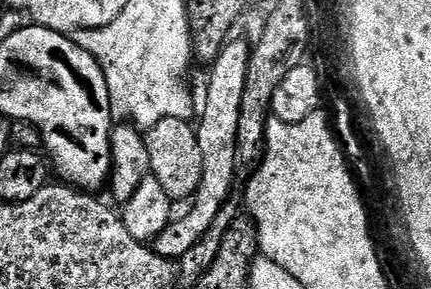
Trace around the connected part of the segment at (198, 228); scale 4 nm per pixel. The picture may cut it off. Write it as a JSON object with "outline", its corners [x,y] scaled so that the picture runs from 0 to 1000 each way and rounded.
{"outline":[[[527,142],[506,204],[492,218],[497,242],[487,256],[487,287],[478,298],[478,356],[466,356],[469,412],[455,422],[464,540],[469,543],[469,619],[459,654],[439,702],[441,730],[425,754],[406,751],[353,837],[360,879],[376,893],[411,900],[443,869],[473,803],[490,785],[503,734],[534,682],[543,644],[543,602],[552,588],[548,567],[550,419],[557,412],[559,336],[566,329],[571,242],[578,232],[582,163],[561,145]]]}

